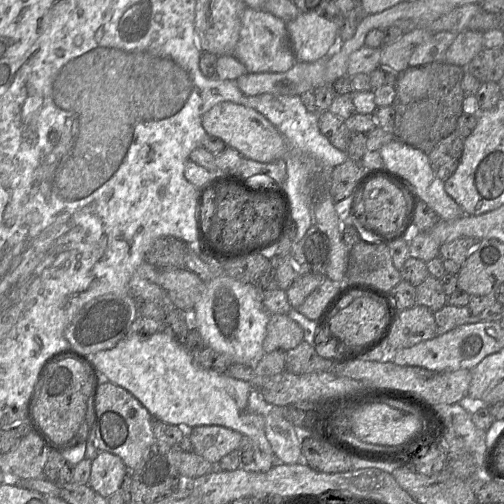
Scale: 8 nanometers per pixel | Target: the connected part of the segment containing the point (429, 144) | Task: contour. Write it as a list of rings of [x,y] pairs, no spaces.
[[[445,61],[408,67],[400,72],[393,103],[396,111],[393,134],[396,139],[429,153],[443,138],[456,131],[467,96],[463,89],[464,74],[464,67]]]

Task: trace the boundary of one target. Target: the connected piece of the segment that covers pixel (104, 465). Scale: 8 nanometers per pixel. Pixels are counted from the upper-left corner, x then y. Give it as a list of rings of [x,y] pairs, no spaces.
[[[100,451],[92,460],[88,485],[106,498],[118,491],[128,472],[120,457]]]

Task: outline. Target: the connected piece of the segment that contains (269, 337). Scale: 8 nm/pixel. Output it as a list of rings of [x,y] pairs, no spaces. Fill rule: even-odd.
[[[287,314],[270,315],[262,345],[265,353],[271,353],[276,350],[287,352],[296,348],[302,341],[302,328]]]

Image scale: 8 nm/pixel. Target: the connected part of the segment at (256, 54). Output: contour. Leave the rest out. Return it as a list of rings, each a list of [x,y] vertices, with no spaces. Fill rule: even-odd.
[[[246,7],[243,12],[240,37],[233,56],[245,65],[248,73],[282,73],[297,61],[289,42],[286,23],[266,10],[251,7]]]

